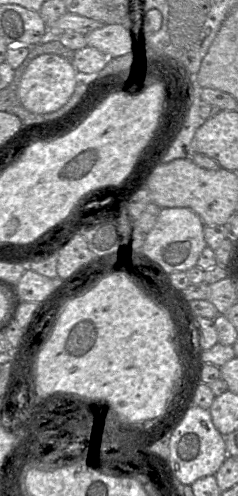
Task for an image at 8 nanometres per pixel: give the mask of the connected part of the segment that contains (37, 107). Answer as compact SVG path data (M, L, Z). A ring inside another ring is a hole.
M42 54L35 57L17 81L17 96L30 112L46 114L60 109L73 94L79 74L71 60L56 54Z

